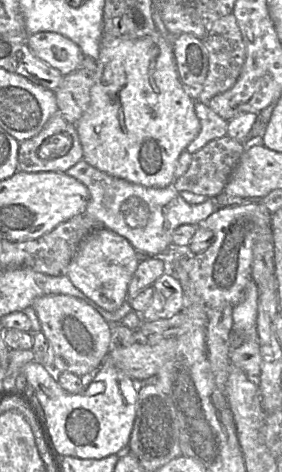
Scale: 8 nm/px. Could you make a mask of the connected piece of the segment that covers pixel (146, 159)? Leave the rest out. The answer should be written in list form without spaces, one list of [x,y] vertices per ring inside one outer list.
[[[157,30],[151,35],[132,40],[113,37],[102,37],[100,53],[96,63],[94,84],[90,90],[90,103],[81,118],[75,124],[77,133],[83,149],[83,158],[89,165],[107,173],[113,177],[124,179],[128,182],[145,187],[165,188],[175,180],[174,172],[178,158],[189,143],[196,138],[200,132],[200,120],[195,112],[195,100],[191,97],[188,89],[182,84],[174,56],[173,44],[169,42]]]

